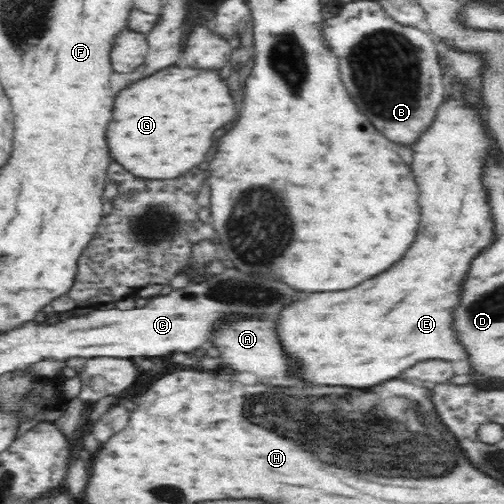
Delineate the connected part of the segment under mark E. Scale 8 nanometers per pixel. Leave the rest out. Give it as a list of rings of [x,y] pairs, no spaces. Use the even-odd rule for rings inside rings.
[[[449,87],[449,101],[440,108],[431,127],[415,142],[412,172],[416,172],[420,194],[424,194],[420,196],[422,222],[418,238],[404,260],[348,292],[310,294],[278,312],[274,330],[284,354],[292,360],[290,364],[294,364],[294,378],[298,382],[308,386],[372,388],[400,376],[420,360],[464,358],[464,350],[452,340],[452,308],[456,308],[456,292],[460,290],[460,280],[464,280],[464,268],[468,268],[468,260],[492,240],[492,228],[488,228],[488,204],[484,204],[484,192],[480,192],[484,135],[472,114],[452,102],[454,88]]]

